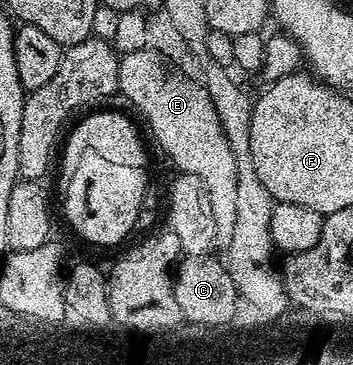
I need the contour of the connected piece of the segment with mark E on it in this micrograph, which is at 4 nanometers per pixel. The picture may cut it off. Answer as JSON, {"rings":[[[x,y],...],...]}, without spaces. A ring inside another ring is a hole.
{"rings":[[[151,49],[133,51],[122,55],[118,61],[118,91],[126,94],[136,106],[142,110],[150,131],[162,151],[178,166],[179,172],[195,175],[204,181],[208,189],[208,201],[212,201],[212,218],[216,221],[217,242],[229,244],[232,237],[232,225],[236,225],[236,179],[238,162],[228,143],[228,137],[220,123],[220,117],[208,97],[205,86],[201,82],[193,83],[190,79],[181,79],[178,75],[169,75],[162,59]]]}

